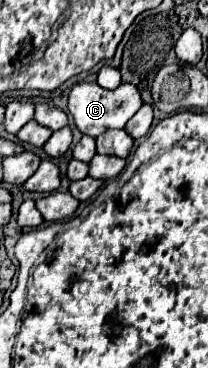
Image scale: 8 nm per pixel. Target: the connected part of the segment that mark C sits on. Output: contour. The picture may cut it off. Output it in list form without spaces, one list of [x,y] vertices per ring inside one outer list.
[[[78,83],[72,87],[68,97],[68,111],[74,117],[76,127],[80,129],[82,135],[90,135],[90,137],[98,137],[108,129],[124,129],[124,125],[140,109],[140,105],[142,105],[140,91],[130,83],[122,83],[114,91],[106,91],[96,83]]]

